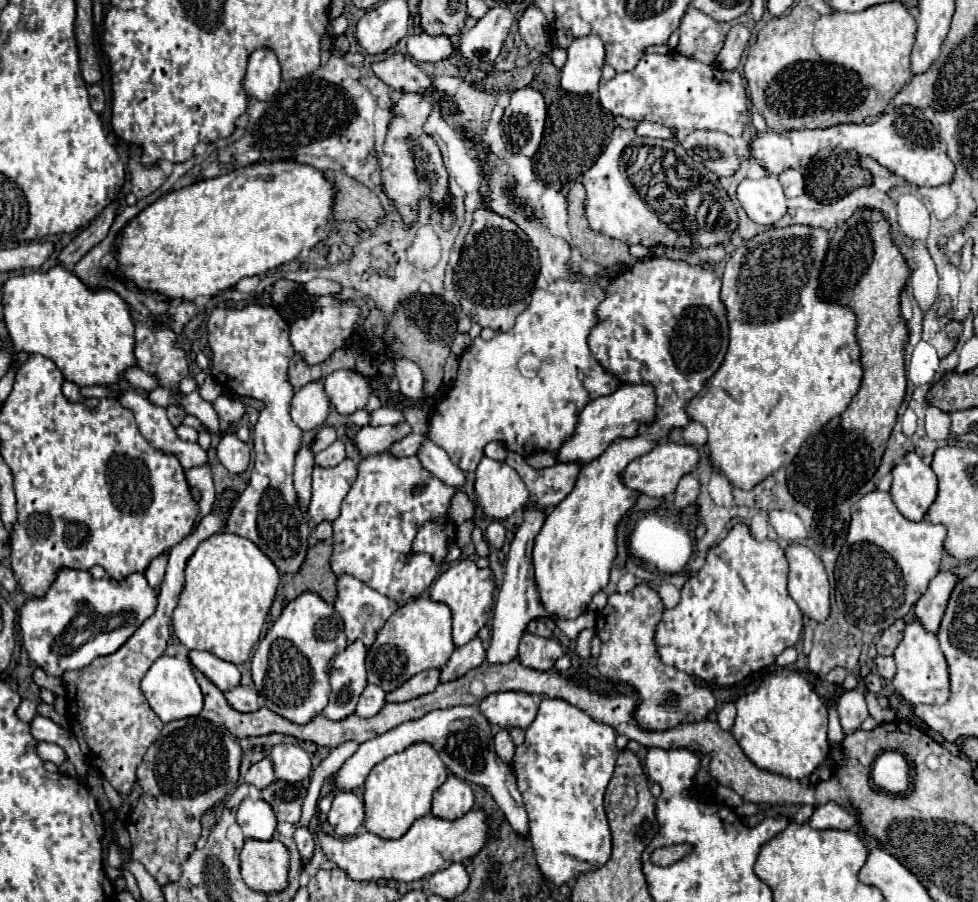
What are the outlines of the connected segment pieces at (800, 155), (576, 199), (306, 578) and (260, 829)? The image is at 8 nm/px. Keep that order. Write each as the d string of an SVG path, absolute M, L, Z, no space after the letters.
M912 105L896 107L890 113L884 113L874 125L836 125L828 129L814 131L784 131L784 133L756 133L750 141L750 157L762 161L768 173L782 173L788 167L804 167L820 151L858 151L860 155L876 159L882 167L906 179L916 187L938 187L950 183L954 177L954 165L946 155L932 123L924 117L922 109Z
M574 183L568 195L568 227L572 233L572 245L590 261L600 267L612 267L616 263L630 263L628 245L608 235L590 229L584 215L586 189L582 183Z
M320 541L318 545L308 549L308 555L300 573L296 573L296 577L292 577L288 583L292 593L280 593L276 597L276 603L270 609L270 621L276 621L282 607L306 591L320 595L328 605L334 603L336 575L330 571L330 553L332 553L332 545L328 541Z
M244 799L238 809L238 825L248 839L270 841L276 831L276 815L266 801Z

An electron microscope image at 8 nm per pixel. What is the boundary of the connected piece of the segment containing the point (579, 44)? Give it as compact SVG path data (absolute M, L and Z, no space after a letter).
M598 35L574 39L562 69L562 89L568 93L594 93L602 77L602 63L604 43Z

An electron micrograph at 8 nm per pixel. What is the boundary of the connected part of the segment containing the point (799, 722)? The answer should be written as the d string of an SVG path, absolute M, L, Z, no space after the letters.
M788 669L772 673L764 677L756 691L740 697L736 707L738 715L732 725L732 735L756 767L800 781L828 759L828 709L812 691L804 673Z

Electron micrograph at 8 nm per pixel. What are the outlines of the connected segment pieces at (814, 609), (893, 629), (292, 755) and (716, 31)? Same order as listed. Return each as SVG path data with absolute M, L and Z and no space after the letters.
M788 545L784 555L790 565L788 593L802 613L812 621L824 621L830 615L830 585L820 557L806 545Z
M900 619L900 621L896 621L894 625L890 625L890 627L882 633L880 641L876 643L878 655L892 655L892 653L894 653L894 649L898 647L898 643L900 643L902 637L904 637L904 627L906 627L906 621Z
M276 745L270 753L270 761L274 765L276 779L286 783L298 783L306 779L312 771L308 753L298 745Z
M688 7L678 27L680 43L676 51L684 57L698 59L706 65L714 65L722 45L724 45L724 29L712 17L700 13L694 7Z

